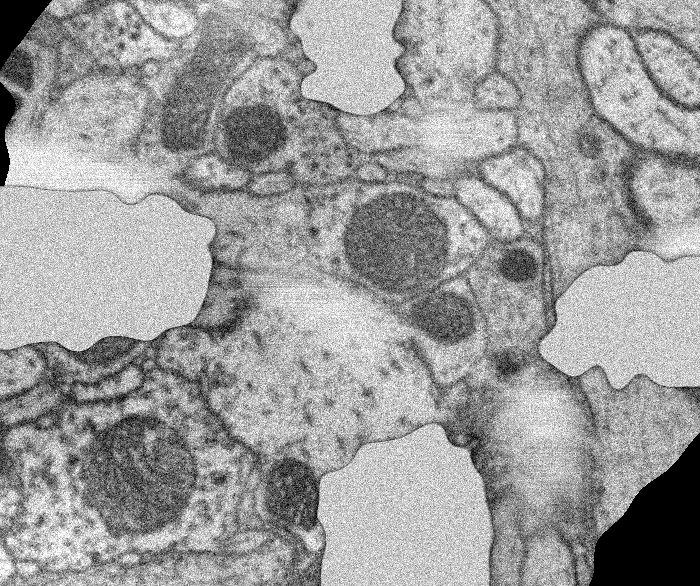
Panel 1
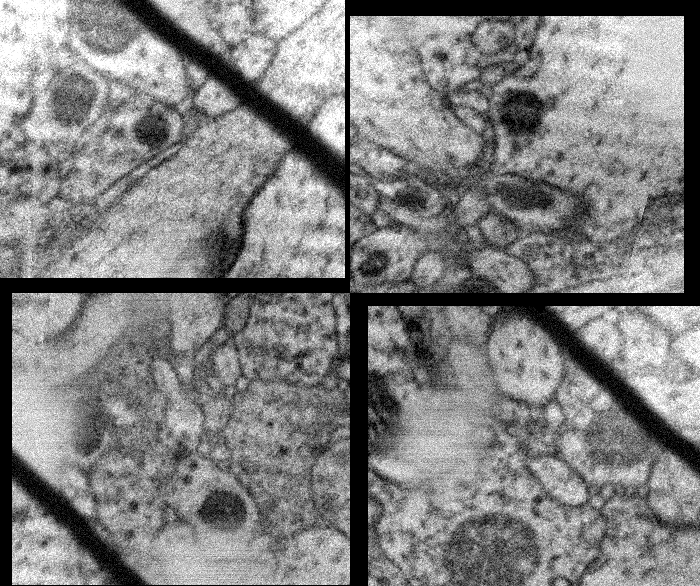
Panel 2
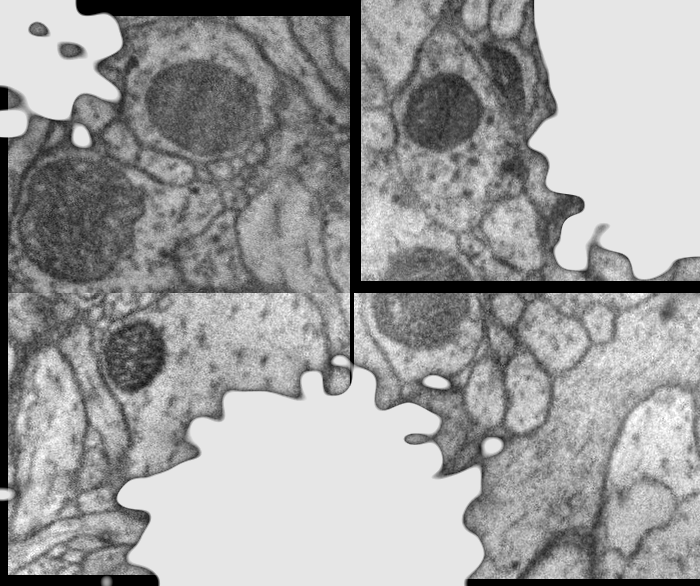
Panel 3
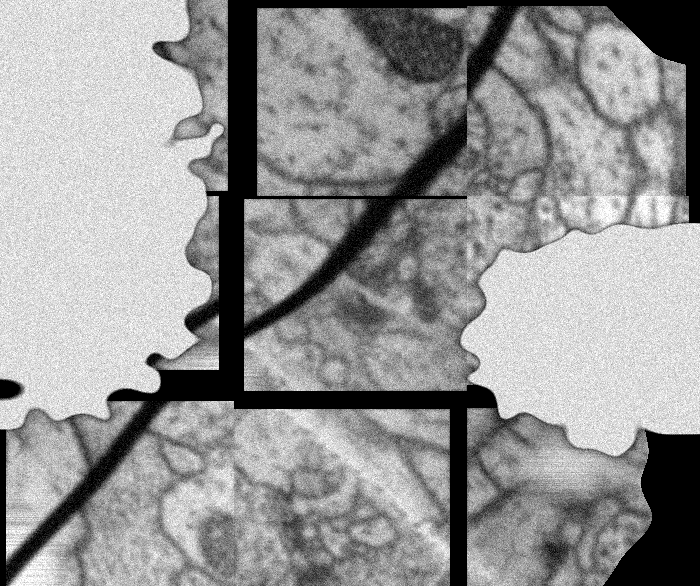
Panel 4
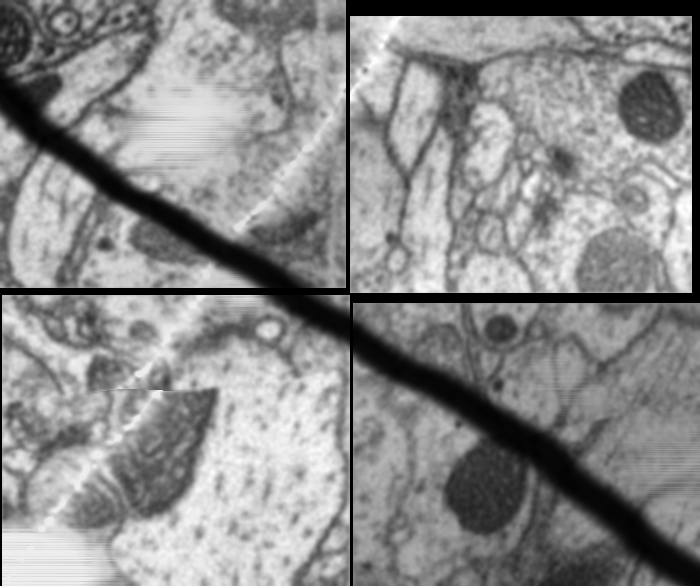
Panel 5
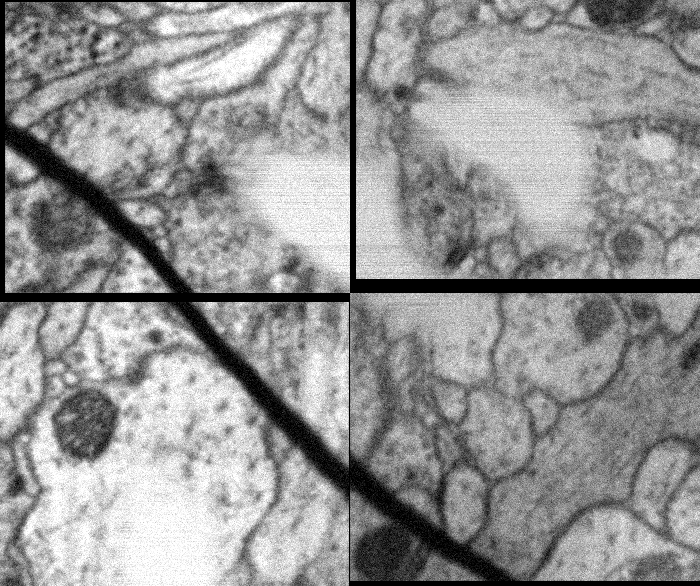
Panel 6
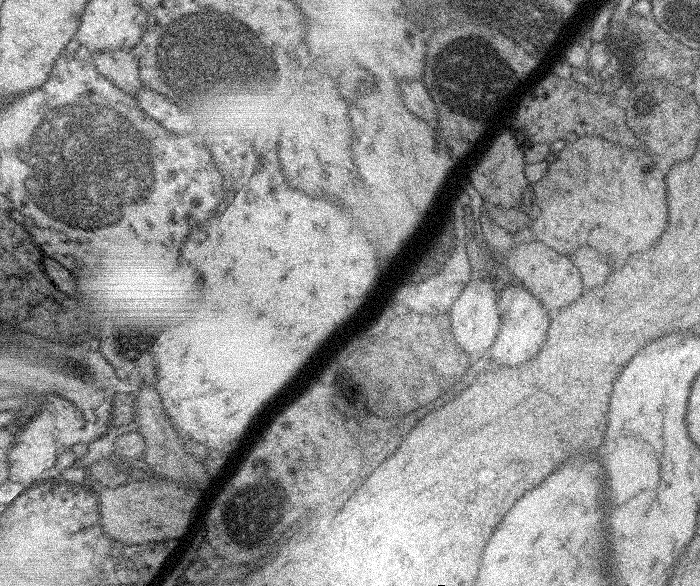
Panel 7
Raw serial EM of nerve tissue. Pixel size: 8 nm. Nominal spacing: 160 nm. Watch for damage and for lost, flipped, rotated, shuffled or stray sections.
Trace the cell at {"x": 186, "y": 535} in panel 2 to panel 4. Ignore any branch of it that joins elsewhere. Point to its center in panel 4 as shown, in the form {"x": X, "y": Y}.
{"x": 267, "y": 452}

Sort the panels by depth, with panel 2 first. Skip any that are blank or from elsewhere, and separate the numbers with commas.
2, 1, 7, 3, 6, 4, 5

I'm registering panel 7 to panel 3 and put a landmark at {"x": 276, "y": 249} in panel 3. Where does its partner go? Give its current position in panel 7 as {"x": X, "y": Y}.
{"x": 306, "y": 179}

